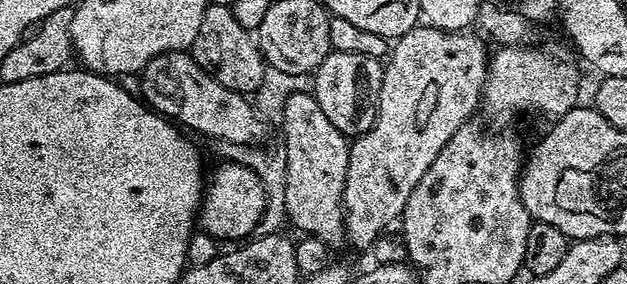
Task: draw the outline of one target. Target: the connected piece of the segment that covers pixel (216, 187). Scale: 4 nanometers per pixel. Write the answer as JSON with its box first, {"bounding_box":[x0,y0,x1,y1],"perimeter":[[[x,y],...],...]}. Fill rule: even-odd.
{"bounding_box":[198,160,267,243],"perimeter":[[[225,160],[216,170],[211,170],[210,180],[204,190],[200,203],[198,225],[212,237],[228,243],[240,243],[251,238],[260,228],[260,220],[267,207],[267,197],[258,175],[250,166],[240,166],[236,162]]]}

